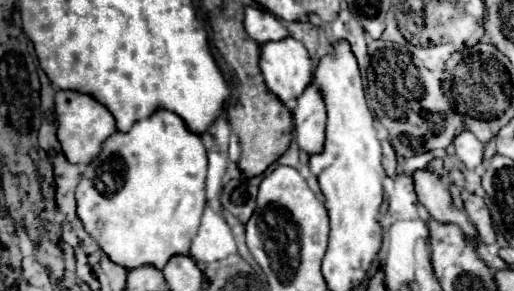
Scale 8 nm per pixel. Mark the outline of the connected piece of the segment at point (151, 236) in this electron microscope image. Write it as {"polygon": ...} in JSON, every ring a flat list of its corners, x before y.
{"polygon":[[158,108,146,120,136,122,128,132,116,130,104,142,96,160,86,166,76,188,78,218,112,262,128,270,144,264,164,268,172,254,188,254,190,240,200,228,206,208,206,172,208,158,202,136,192,132,178,114]]}

